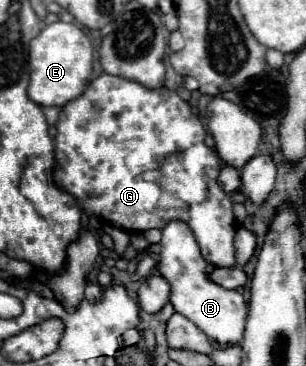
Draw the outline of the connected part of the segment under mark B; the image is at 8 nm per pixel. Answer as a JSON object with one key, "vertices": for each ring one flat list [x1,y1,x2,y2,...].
{"vertices":[[171,221,161,231,161,259,159,271,171,283,173,297,171,305,177,313,191,319,205,335,219,345,237,345,243,339,243,327,247,319,247,303,239,291,227,291,207,279,207,263,201,257,199,245,193,237,193,231,183,221]]}

